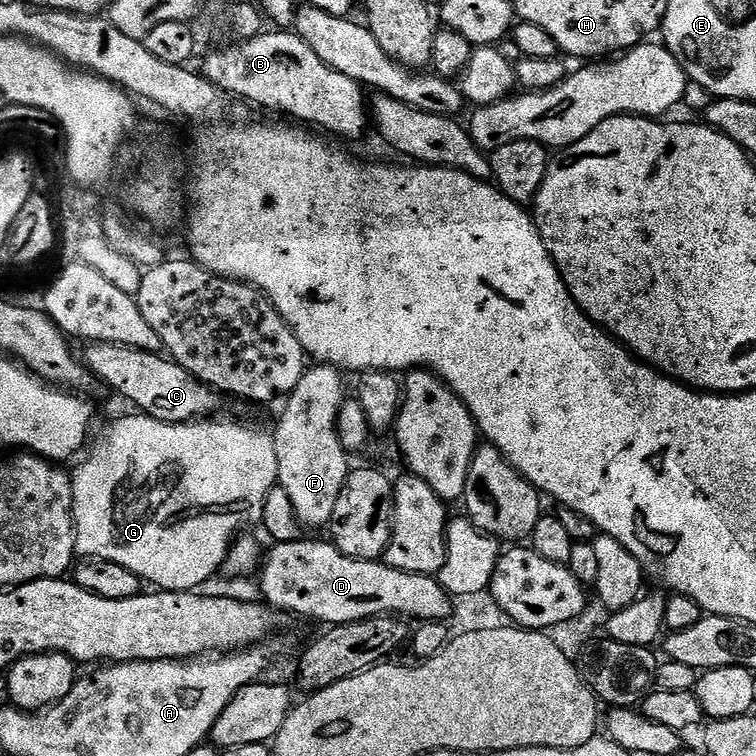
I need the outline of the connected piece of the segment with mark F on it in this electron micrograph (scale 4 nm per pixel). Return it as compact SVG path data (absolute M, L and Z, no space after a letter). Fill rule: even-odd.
M317 363L312 367L305 371L302 382L298 382L296 389L283 401L284 413L281 414L276 432L272 436L278 458L278 487L290 494L290 502L294 502L294 514L305 529L320 528L323 524L324 527L331 525L334 502L338 502L338 494L342 494L342 486L350 471L350 456L345 452L336 429L338 414L346 399L345 373L331 364Z

